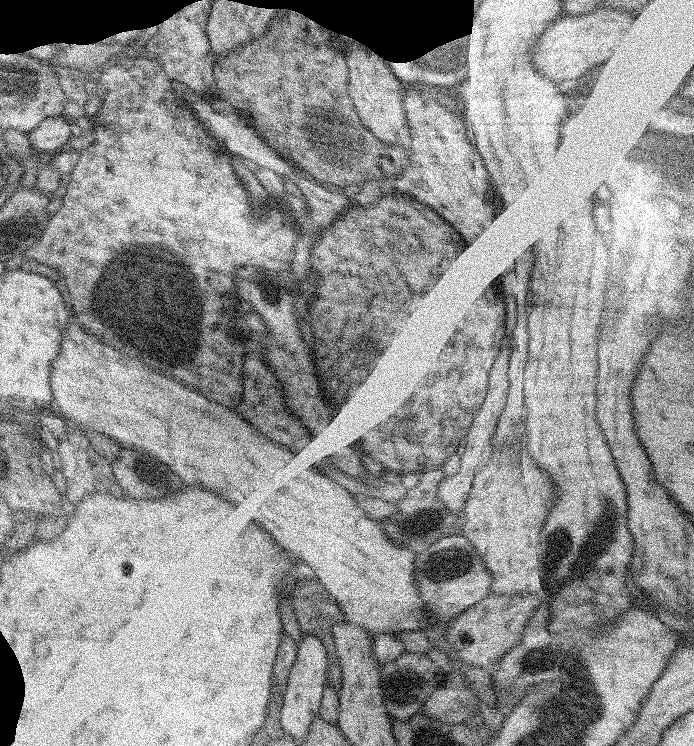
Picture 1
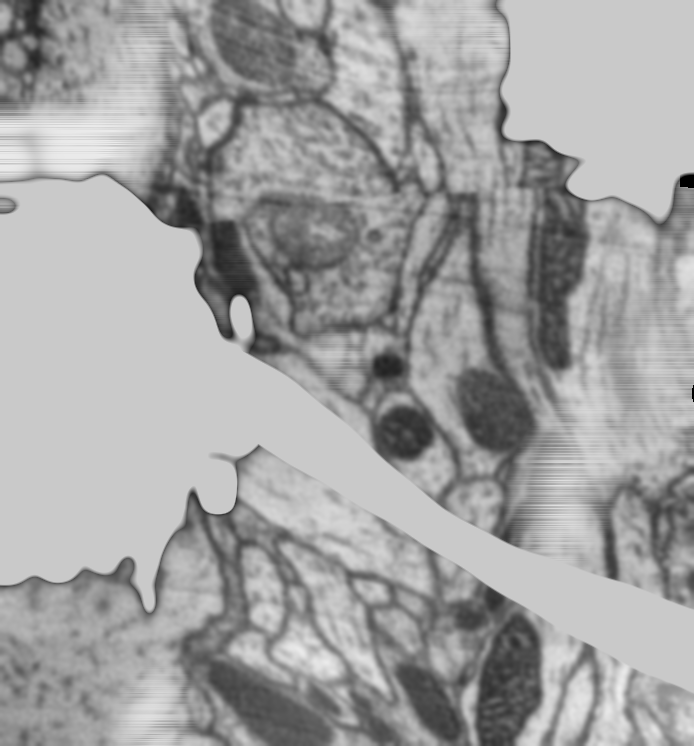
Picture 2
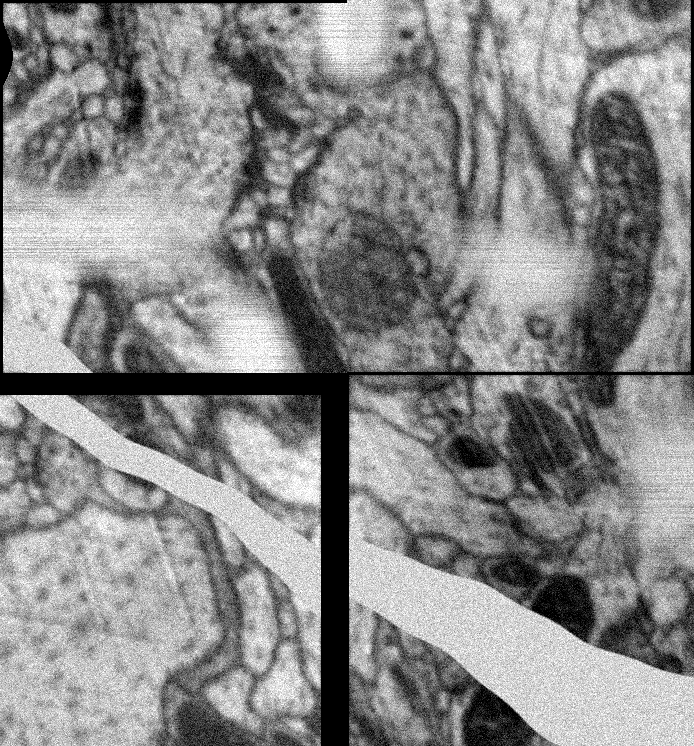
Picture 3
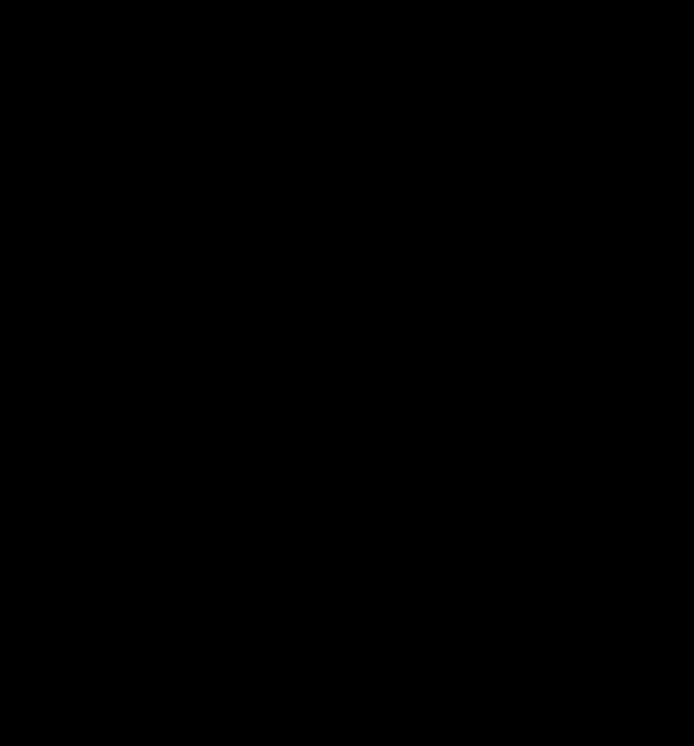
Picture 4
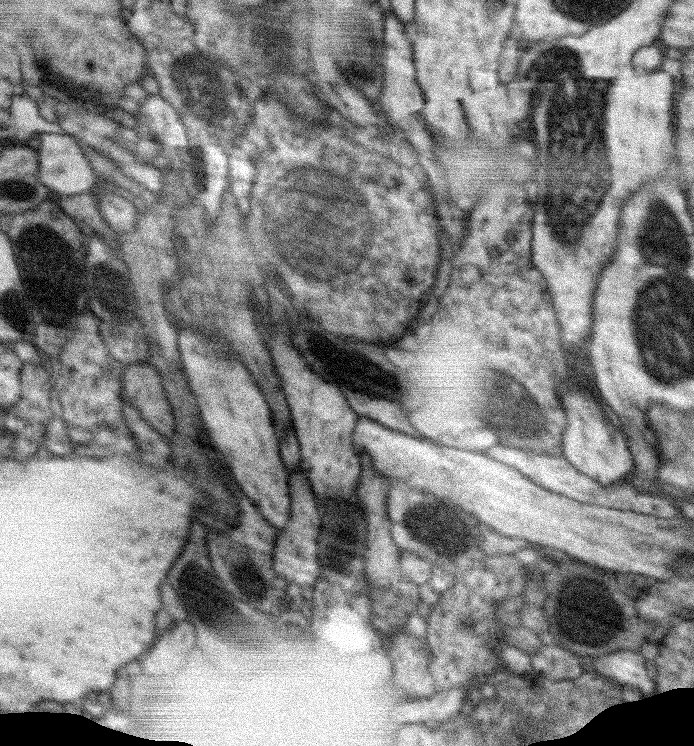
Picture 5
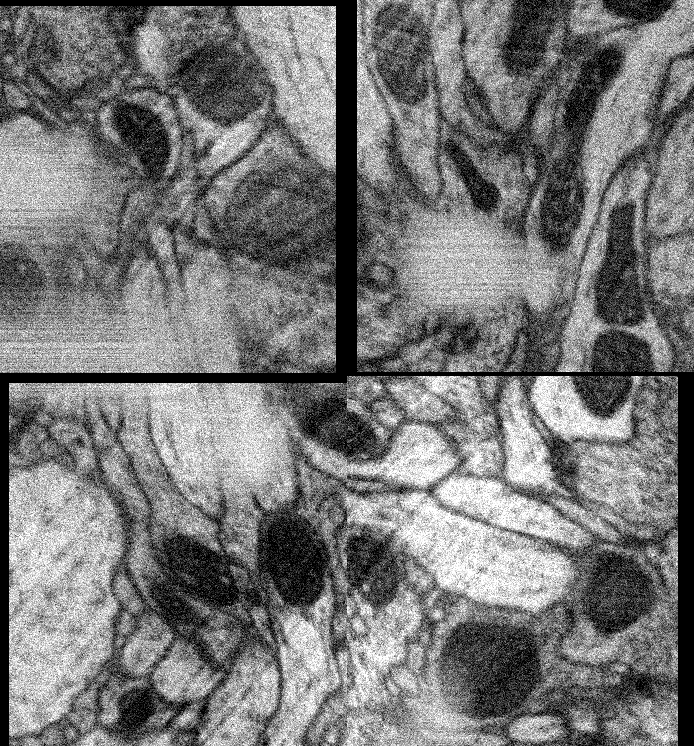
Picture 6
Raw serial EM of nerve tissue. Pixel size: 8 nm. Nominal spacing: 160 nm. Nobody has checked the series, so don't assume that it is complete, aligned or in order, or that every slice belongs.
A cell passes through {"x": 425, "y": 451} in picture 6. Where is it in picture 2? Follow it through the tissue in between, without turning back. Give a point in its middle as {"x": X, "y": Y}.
{"x": 424, "y": 462}

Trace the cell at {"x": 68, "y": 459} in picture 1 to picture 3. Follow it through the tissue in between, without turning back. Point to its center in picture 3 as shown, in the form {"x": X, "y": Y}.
{"x": 68, "y": 476}

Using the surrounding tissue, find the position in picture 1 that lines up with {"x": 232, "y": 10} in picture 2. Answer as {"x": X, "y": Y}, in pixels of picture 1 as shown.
{"x": 311, "y": 111}

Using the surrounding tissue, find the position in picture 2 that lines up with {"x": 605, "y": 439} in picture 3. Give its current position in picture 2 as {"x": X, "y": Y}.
{"x": 562, "y": 408}

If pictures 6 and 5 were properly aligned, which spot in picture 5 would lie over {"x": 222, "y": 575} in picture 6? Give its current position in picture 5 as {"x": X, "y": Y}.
{"x": 260, "y": 567}

